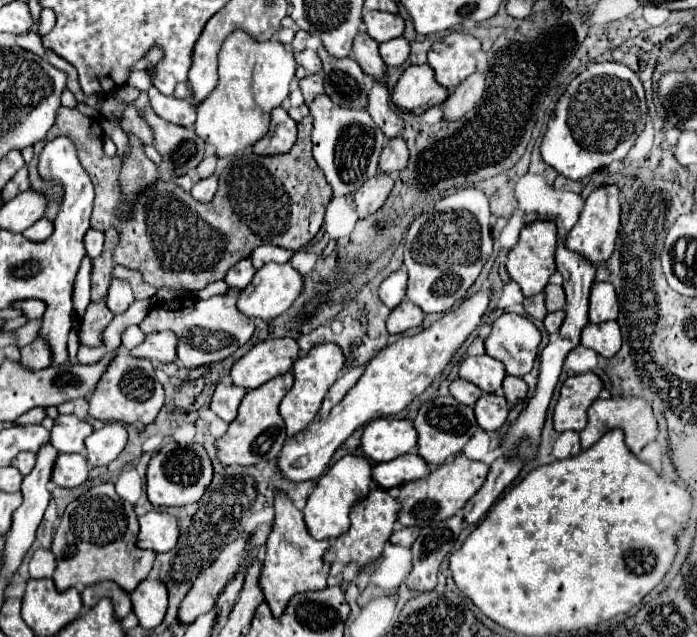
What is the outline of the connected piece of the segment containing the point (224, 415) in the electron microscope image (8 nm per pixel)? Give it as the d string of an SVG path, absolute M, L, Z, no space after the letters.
M219 383L211 401L211 409L225 421L231 423L237 417L237 407L241 403L241 399L245 397L247 389L237 387L237 385L223 385Z

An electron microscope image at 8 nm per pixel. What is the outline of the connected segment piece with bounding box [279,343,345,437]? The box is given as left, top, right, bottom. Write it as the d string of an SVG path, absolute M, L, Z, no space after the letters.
M331 343L323 345L323 347L313 347L313 351L309 351L309 355L305 359L295 361L295 365L293 365L295 383L293 383L291 391L285 395L285 399L279 405L279 413L281 413L283 421L285 421L289 437L297 435L299 431L303 431L313 421L313 417L317 415L317 411L321 407L323 397L327 395L327 389L337 379L343 363L345 363L345 359L341 355L341 349L333 347Z

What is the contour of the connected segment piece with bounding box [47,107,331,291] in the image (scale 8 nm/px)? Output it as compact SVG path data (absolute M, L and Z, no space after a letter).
M59 107L47 137L65 135L75 143L79 161L95 185L91 227L97 231L115 229L119 233L113 261L129 269L139 269L143 279L157 289L199 291L213 281L225 279L227 269L249 257L259 245L269 243L297 251L321 229L325 209L331 201L331 187L311 155L313 117L303 117L297 127L299 137L285 155L261 157L245 151L241 157L231 157L219 175L217 193L209 203L195 201L173 179L159 179L137 195L127 219L117 211L125 201L119 183L121 159L119 155L105 155L99 121L77 109Z

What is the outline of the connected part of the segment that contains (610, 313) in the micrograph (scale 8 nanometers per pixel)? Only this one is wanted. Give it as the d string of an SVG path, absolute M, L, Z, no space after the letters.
M595 283L591 289L591 299L589 299L589 321L591 323L603 323L617 319L619 313L619 303L617 295L611 283Z

